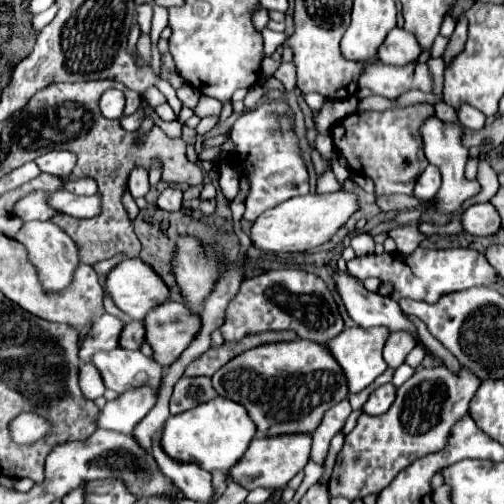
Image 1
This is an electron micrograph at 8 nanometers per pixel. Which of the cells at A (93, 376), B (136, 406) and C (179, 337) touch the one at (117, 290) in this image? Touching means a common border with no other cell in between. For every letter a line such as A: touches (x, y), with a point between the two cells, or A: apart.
A: apart
B: apart
C: touches (155, 307)

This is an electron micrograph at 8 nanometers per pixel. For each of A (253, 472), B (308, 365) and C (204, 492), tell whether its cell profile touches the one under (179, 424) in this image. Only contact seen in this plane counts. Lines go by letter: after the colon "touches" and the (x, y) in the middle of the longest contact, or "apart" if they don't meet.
A: touches (244, 452)
B: touches (245, 410)
C: touches (179, 460)

